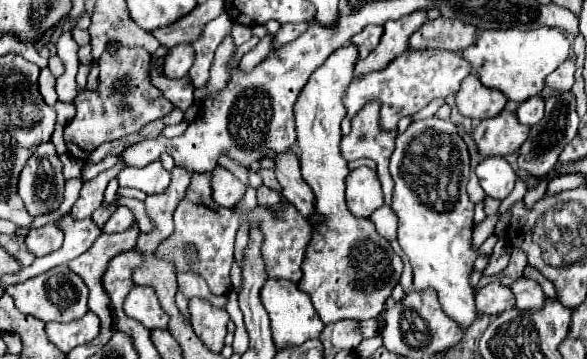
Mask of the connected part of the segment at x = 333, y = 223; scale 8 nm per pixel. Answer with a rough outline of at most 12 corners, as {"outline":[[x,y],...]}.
{"outline":[[352,42],[294,106],[302,178],[316,194],[298,288],[324,324],[378,318],[404,270],[344,200],[342,90]]}

